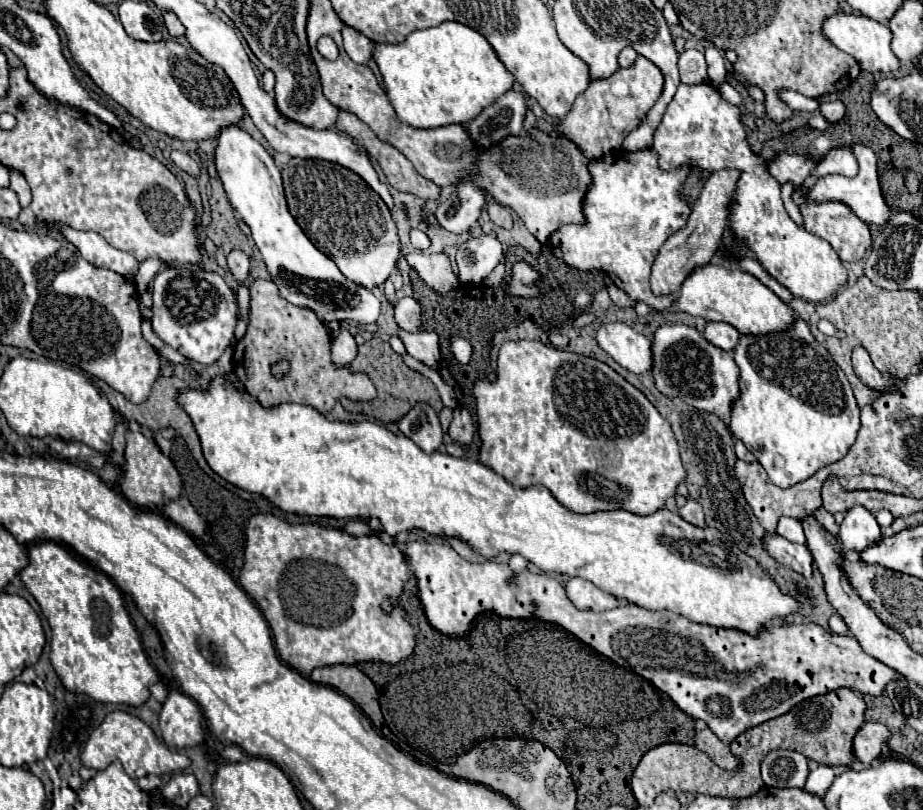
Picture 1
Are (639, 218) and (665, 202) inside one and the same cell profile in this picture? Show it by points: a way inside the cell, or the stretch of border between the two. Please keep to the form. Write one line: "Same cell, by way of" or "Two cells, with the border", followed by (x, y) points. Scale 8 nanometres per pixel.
Same cell, by way of (652, 209)

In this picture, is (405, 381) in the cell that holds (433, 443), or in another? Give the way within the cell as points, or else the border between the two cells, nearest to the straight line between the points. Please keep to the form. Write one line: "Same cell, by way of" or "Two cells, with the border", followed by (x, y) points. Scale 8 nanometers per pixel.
Two cells, with the border (397, 423), (397, 421), (400, 421), (412, 409), (412, 406), (416, 402), (425, 401), (425, 403), (428, 403), (438, 413)

